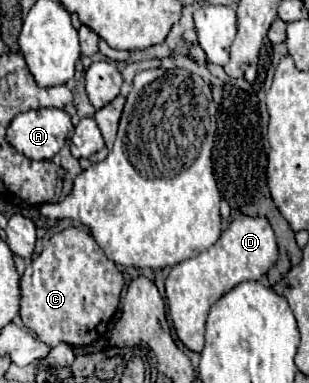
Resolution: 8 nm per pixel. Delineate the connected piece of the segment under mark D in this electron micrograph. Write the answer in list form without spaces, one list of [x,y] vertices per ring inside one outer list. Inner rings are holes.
[[[241,216],[229,224],[229,230],[225,230],[209,250],[175,264],[165,280],[165,292],[177,338],[189,350],[201,352],[205,344],[203,334],[209,306],[213,306],[237,284],[247,280],[261,280],[275,266],[277,258],[277,242],[269,222],[265,218]]]

